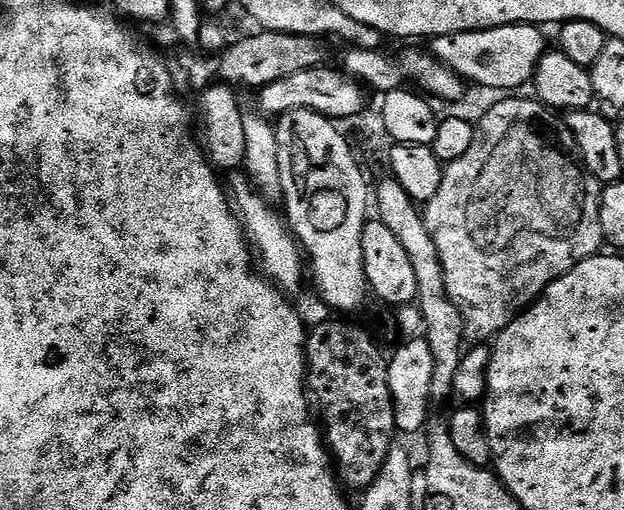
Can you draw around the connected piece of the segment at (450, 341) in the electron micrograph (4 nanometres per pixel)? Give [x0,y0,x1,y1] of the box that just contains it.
[376,177,466,400]

